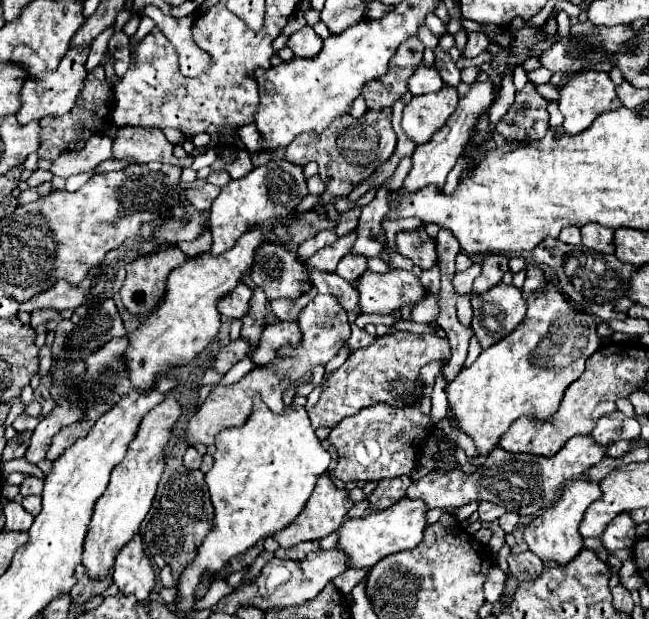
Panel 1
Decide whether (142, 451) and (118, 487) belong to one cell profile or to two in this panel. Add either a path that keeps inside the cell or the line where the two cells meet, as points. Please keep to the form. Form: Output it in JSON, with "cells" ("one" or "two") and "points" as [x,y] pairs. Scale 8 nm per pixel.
{"cells":"one","points":[[139,474]]}

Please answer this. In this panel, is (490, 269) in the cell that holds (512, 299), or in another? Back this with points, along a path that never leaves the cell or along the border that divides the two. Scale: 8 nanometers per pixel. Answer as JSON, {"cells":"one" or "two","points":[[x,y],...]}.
{"cells":"two","points":[[472,292],[478,294],[485,293],[485,291],[488,291],[489,289],[491,289],[491,287],[498,285],[502,281]]}

